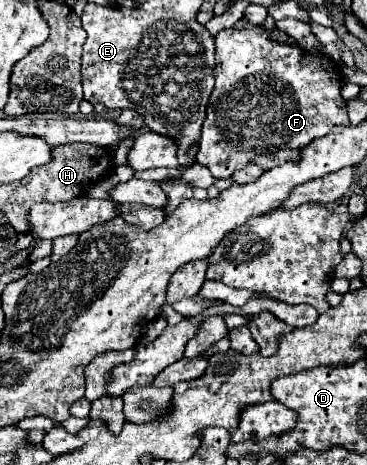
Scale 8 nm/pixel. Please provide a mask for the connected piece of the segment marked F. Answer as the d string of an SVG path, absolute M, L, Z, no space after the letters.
M266 19L262 27L238 21L230 31L220 31L216 35L216 87L210 95L210 107L206 111L200 149L196 161L210 169L214 179L228 179L234 171L246 167L256 155L268 155L280 149L302 149L310 141L324 137L334 125L348 125L346 103L340 95L342 79L336 69L336 63L330 61L324 53L310 55L298 45L286 47L272 41L268 35L274 29L274 19Z

